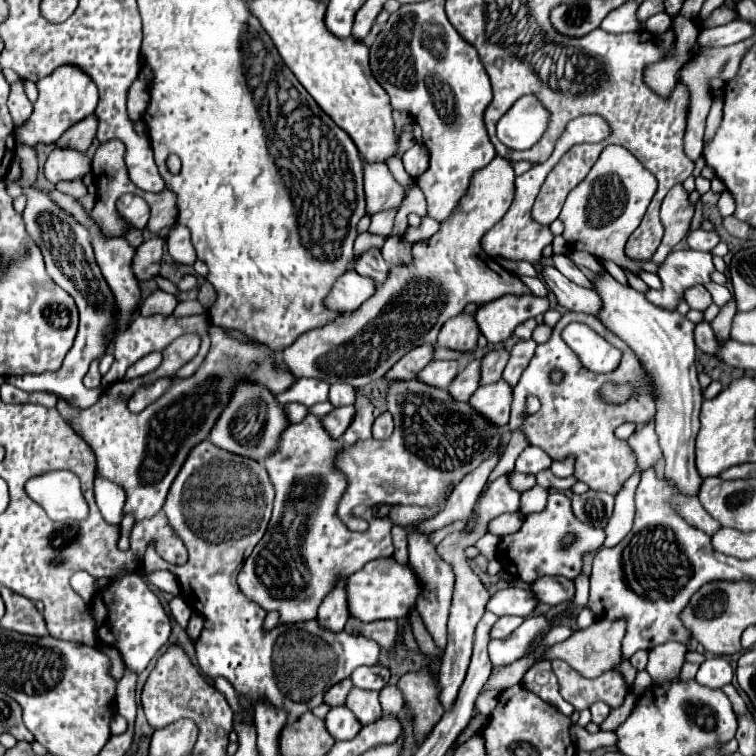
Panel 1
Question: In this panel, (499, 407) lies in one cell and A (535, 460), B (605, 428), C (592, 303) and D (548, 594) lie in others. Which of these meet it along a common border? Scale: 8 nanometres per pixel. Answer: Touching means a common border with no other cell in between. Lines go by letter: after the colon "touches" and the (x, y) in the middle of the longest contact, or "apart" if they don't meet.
A: apart
B: touches (510, 407)
C: apart
D: apart

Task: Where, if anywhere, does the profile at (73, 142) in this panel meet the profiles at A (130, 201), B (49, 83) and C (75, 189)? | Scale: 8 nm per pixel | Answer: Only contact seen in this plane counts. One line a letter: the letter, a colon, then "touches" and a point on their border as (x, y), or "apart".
A: apart
B: touches (72, 126)
C: apart

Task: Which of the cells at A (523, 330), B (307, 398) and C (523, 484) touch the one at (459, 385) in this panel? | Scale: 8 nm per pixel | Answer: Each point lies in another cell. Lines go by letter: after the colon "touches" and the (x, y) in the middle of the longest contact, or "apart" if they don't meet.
A: apart
B: apart
C: apart

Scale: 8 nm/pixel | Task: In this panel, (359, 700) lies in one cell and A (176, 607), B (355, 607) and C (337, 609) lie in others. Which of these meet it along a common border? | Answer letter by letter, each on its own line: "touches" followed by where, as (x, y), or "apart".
A: apart
B: apart
C: apart

